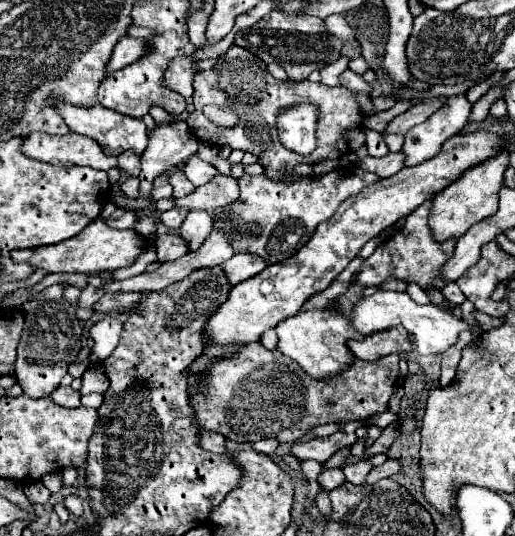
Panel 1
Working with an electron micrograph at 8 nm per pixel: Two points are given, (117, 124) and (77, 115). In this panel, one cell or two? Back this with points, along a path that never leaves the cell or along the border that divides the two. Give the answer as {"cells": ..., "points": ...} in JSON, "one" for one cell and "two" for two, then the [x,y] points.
{"cells":"one","points":[[97,124]]}

